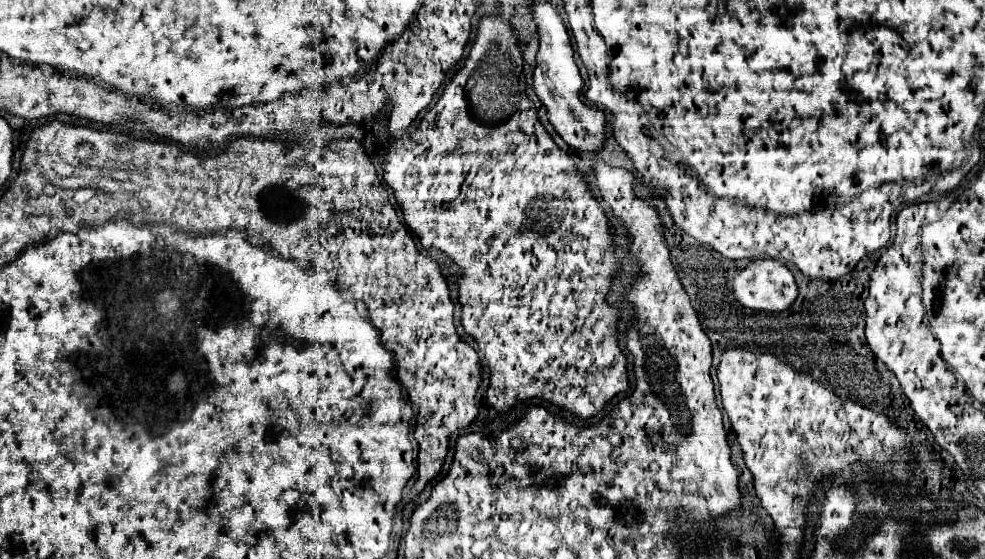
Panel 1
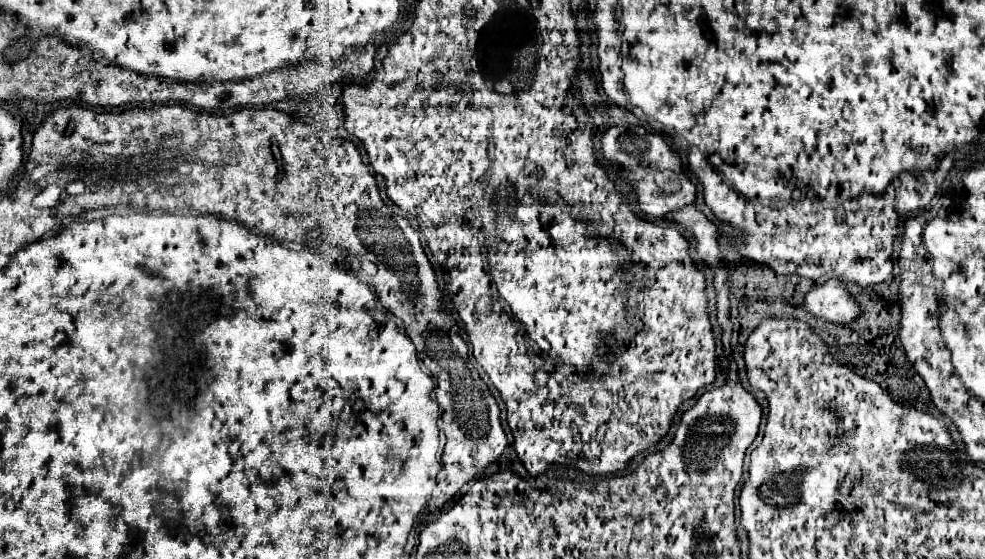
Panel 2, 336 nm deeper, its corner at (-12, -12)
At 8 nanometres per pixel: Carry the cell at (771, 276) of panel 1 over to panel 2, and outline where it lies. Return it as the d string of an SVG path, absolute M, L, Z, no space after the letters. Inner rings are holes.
M836 278L828 280L824 286L810 290L806 296L806 308L818 318L838 324L850 324L862 316L858 298L848 292L846 286Z

